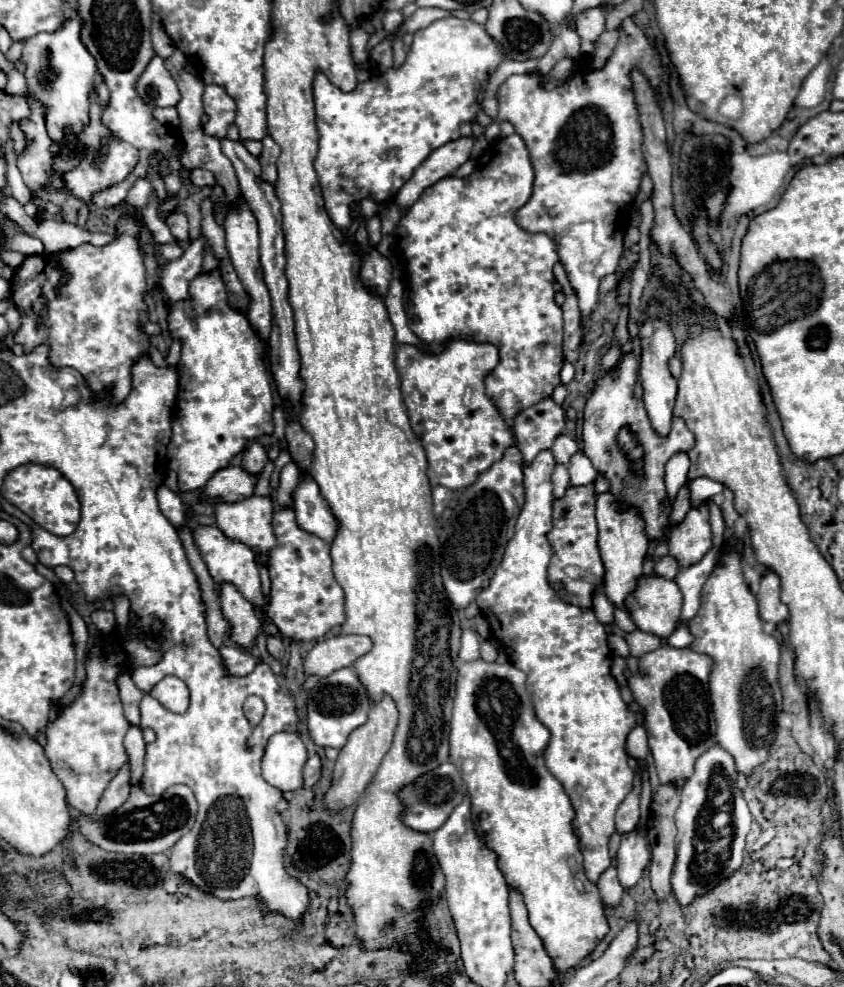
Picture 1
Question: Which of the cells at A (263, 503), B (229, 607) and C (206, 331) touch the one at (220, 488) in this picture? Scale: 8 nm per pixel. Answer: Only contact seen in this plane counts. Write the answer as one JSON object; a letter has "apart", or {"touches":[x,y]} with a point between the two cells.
{"A":{"touches":[235,501]},"B":"apart","C":{"touches":[215,473]}}

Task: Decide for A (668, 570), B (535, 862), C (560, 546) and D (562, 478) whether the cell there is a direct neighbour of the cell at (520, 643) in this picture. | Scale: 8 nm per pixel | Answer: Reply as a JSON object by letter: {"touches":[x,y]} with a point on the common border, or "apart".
{"A":"apart","B":{"touches":[551,773]},"C":{"touches":[549,562]},"D":{"touches":[551,482]}}

